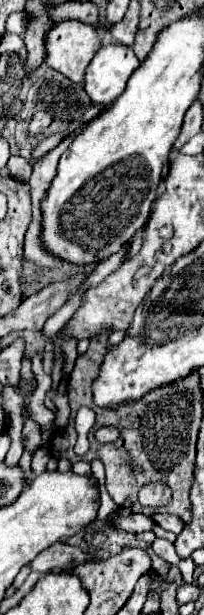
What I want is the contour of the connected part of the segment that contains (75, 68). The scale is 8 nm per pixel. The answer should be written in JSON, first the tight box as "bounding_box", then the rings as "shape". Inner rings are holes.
{"bounding_box":[46,20,102,84],"shape":[[[66,20],[56,24],[50,36],[46,36],[46,64],[74,84],[82,84],[84,70],[100,48],[102,44],[94,26]]]}

